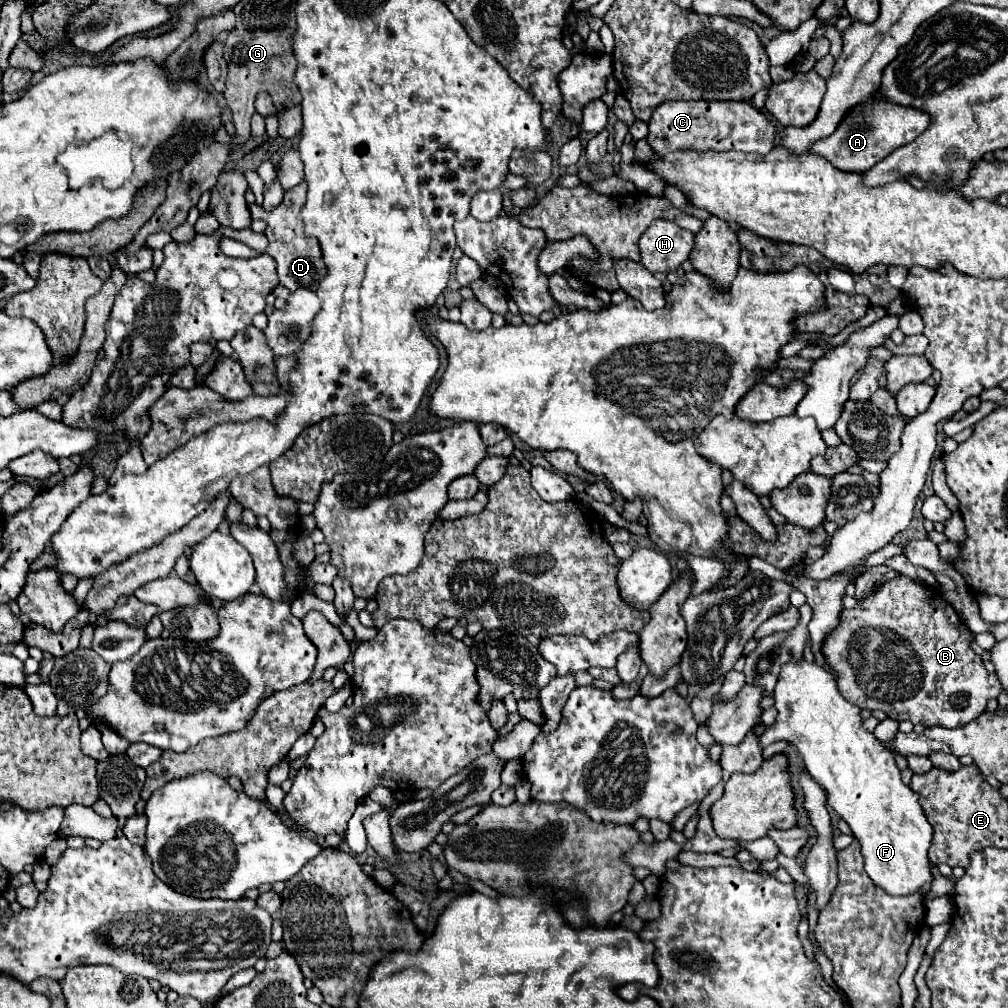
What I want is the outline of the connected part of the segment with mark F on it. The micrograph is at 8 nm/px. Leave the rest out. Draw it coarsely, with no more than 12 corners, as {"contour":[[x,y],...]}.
{"contour":[[790,658],[760,746],[800,750],[892,896],[928,896],[934,828],[860,708]]}

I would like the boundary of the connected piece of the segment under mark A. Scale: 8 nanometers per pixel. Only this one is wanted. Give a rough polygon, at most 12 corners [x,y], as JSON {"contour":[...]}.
{"contour":[[874,96],[812,144],[860,174],[912,142],[930,118]]}

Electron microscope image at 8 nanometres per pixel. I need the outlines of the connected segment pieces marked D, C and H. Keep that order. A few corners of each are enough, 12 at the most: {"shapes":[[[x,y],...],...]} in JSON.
{"shapes":[[[302,182],[276,210],[268,222],[266,252],[290,292],[316,290],[326,274],[320,244],[304,232]],[[750,102],[660,104],[658,156],[676,150],[770,152],[774,124]],[[668,220],[640,236],[642,264],[652,274],[688,260],[694,234]]]}

